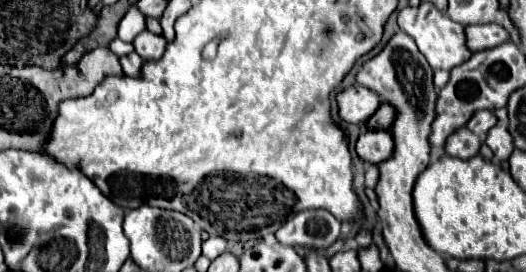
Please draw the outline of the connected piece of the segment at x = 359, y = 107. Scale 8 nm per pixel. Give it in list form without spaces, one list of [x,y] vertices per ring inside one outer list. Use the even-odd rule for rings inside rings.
[[[351,85],[337,95],[339,117],[347,123],[367,121],[379,107],[379,97],[363,85]]]

